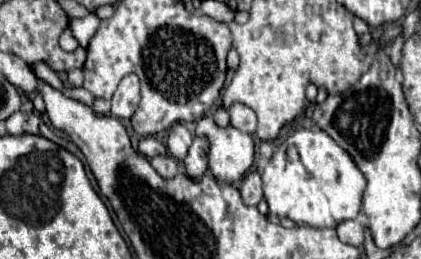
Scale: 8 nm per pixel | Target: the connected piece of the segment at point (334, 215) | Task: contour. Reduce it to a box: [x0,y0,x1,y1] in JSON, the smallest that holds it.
[261,128,367,228]

